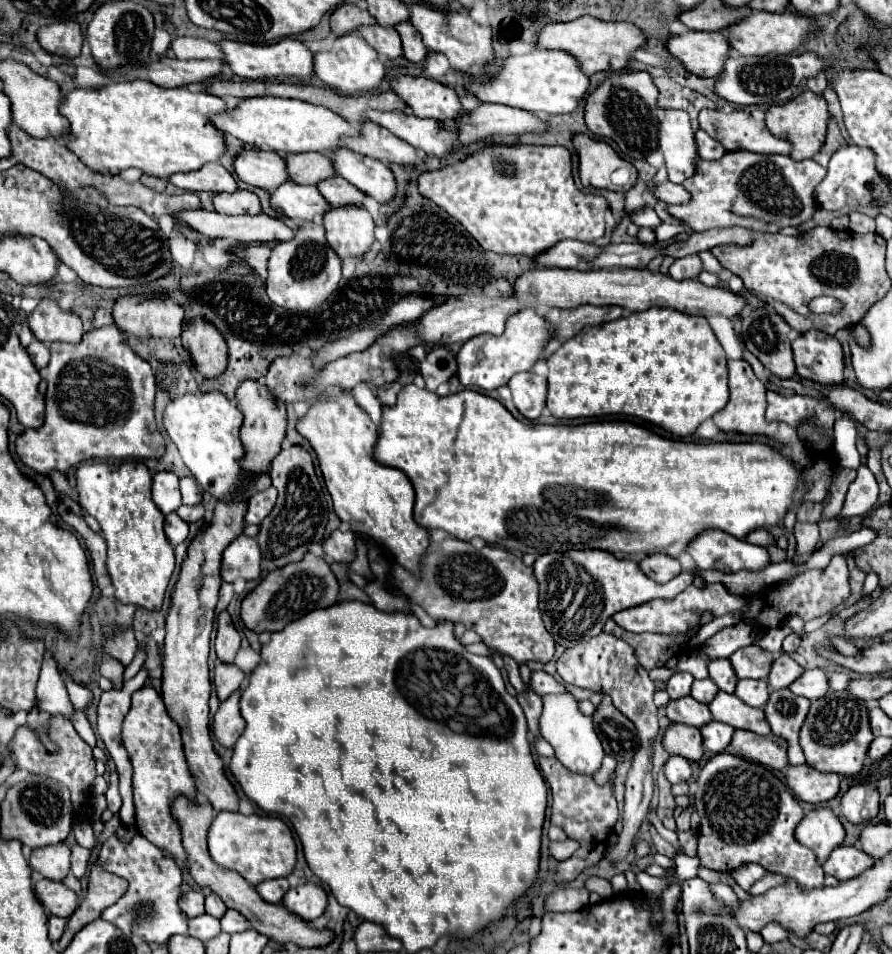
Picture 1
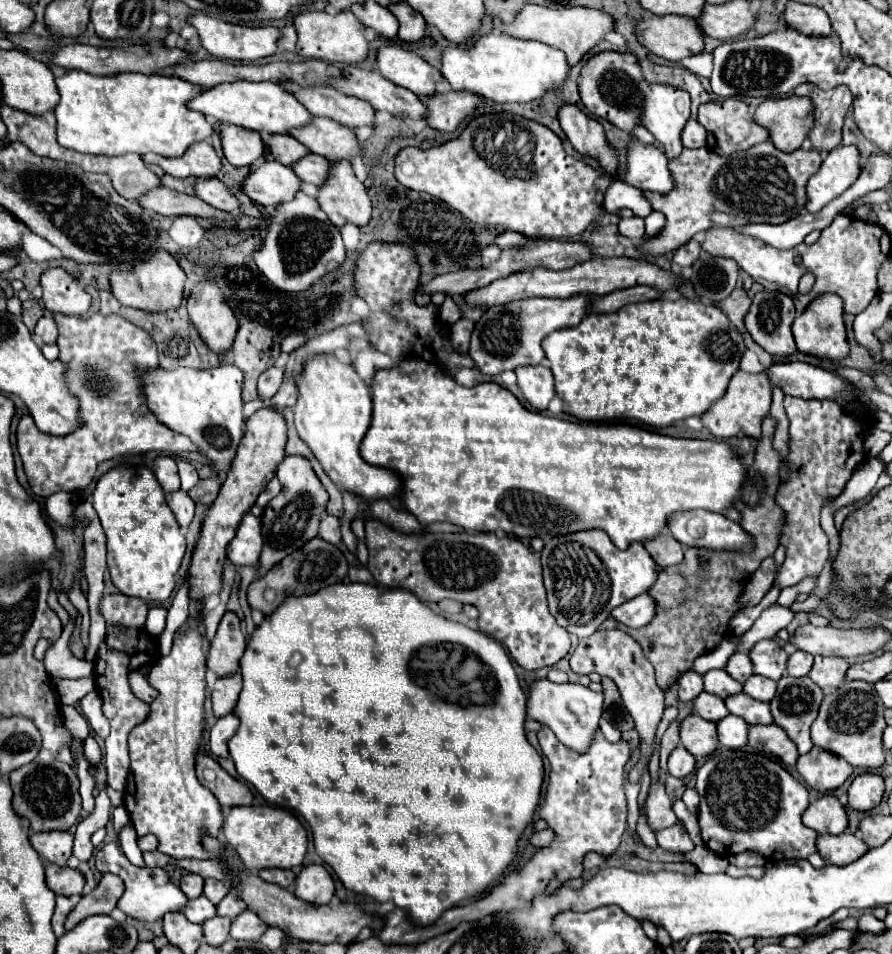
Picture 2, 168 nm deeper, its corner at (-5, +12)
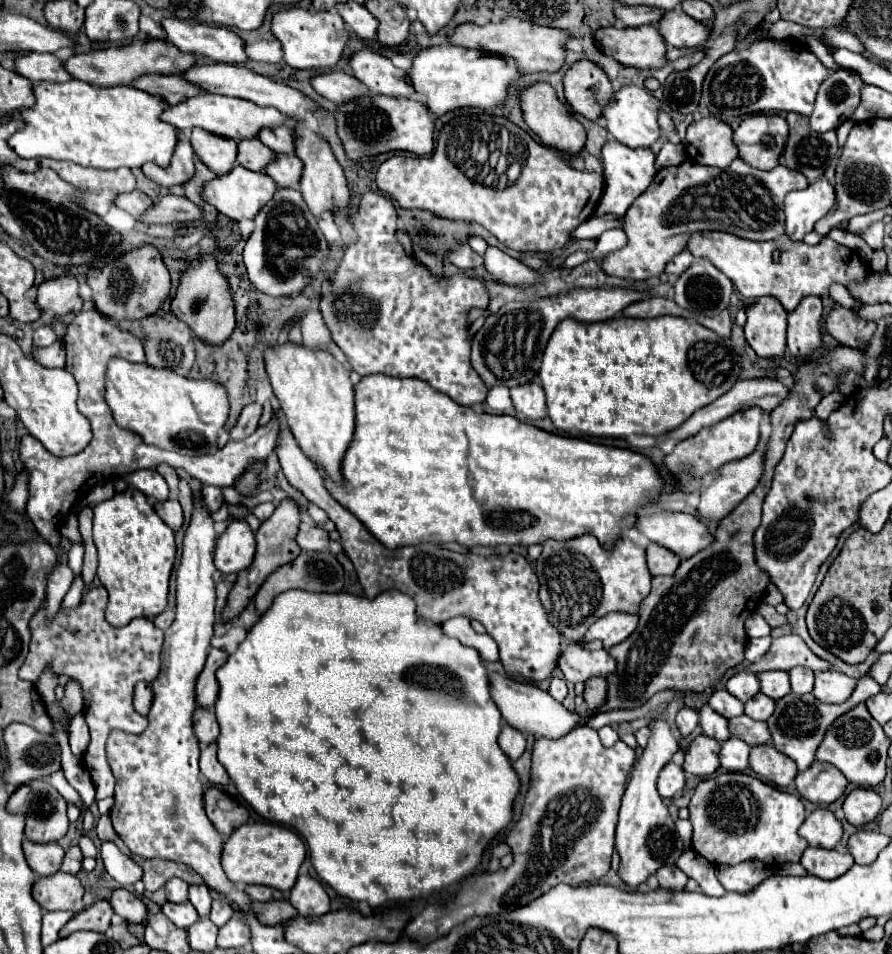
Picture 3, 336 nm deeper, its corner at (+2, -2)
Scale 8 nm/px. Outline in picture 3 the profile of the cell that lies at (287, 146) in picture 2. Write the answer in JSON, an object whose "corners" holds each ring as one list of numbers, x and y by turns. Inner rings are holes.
{"corners":[[243,139,237,143,237,161,249,171,263,171,273,159,273,151,265,147,259,139]]}

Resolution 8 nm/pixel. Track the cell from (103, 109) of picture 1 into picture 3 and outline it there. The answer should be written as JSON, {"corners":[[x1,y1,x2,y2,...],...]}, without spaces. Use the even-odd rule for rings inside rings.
{"corners":[[77,79,65,83,35,83,33,95,33,107,15,111,15,117,21,119,25,127,17,129,9,139,9,147,21,159,47,157,95,169,133,169,147,161,159,167,169,165,177,143,177,129,159,119,167,105,153,99,153,95,149,97,131,85,105,89]]}

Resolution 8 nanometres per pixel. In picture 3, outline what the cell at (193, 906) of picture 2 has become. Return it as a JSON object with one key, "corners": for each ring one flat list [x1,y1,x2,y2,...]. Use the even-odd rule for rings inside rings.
{"corners":[[187,901,187,903,165,903,163,907,161,907,161,911,177,925,177,927,181,927,181,929,187,929,189,925,193,925,197,919,199,919,199,915,197,915,197,911,195,911,195,907]]}

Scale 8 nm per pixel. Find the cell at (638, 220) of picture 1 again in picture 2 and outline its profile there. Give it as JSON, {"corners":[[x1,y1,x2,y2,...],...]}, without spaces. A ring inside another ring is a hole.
{"corners":[[618,179,612,181,612,185,606,191,606,199,604,199,604,209,610,213,616,213,620,209,630,209,634,215,638,217,648,217,652,213,652,205,646,199,642,189,636,189,628,183,622,183]]}

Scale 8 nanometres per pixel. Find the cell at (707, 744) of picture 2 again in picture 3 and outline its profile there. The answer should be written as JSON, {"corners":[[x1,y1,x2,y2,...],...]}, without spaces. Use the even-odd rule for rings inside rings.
{"corners":[[699,735,689,745,689,751,685,753,683,769,699,777,709,777,719,769,719,751,721,745,715,739,707,735]]}

